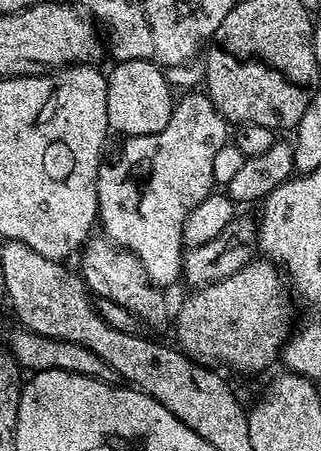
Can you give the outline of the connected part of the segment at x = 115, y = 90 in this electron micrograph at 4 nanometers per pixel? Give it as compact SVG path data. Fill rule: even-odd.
M146 59L116 62L113 67L106 74L107 121L110 130L126 138L159 133L171 119L175 106L175 95L171 93L166 72L158 64Z

